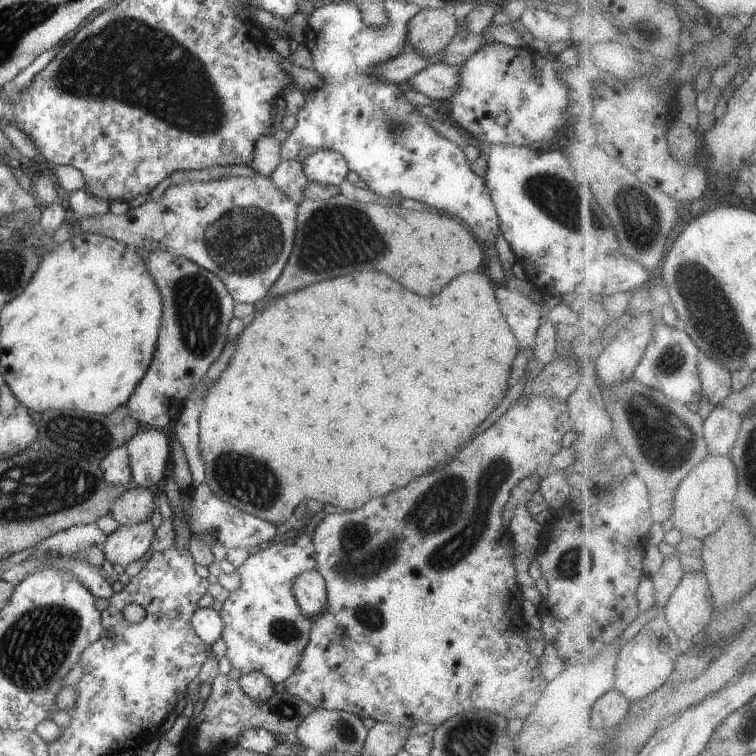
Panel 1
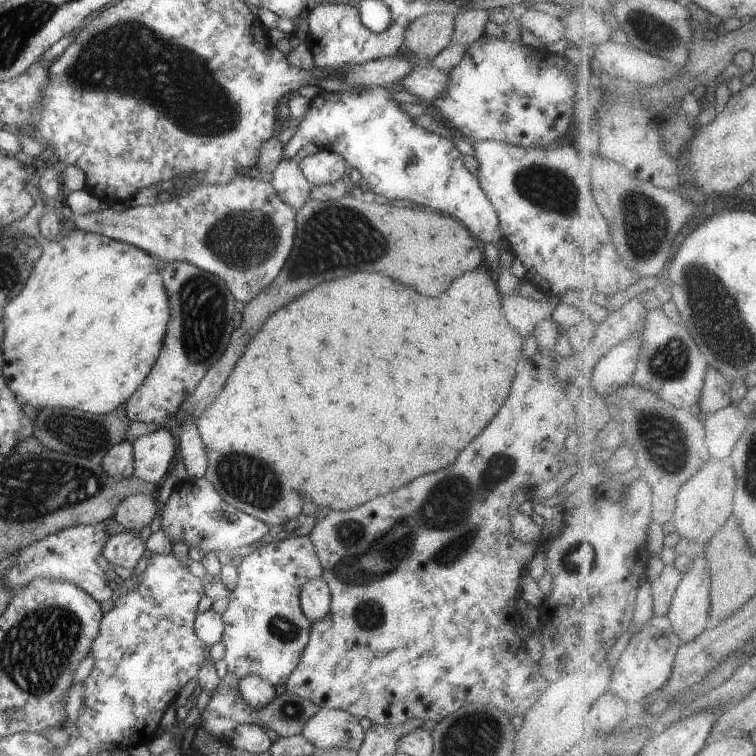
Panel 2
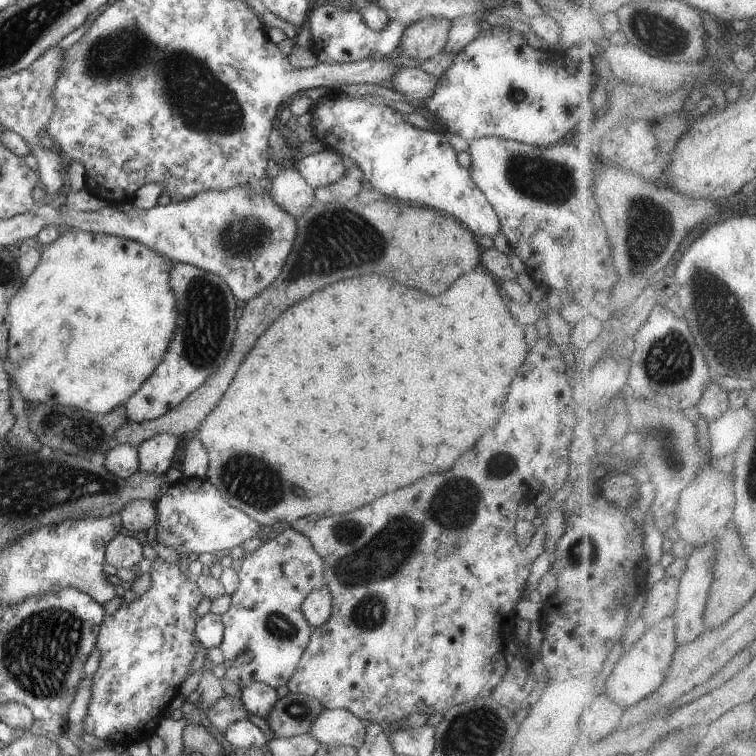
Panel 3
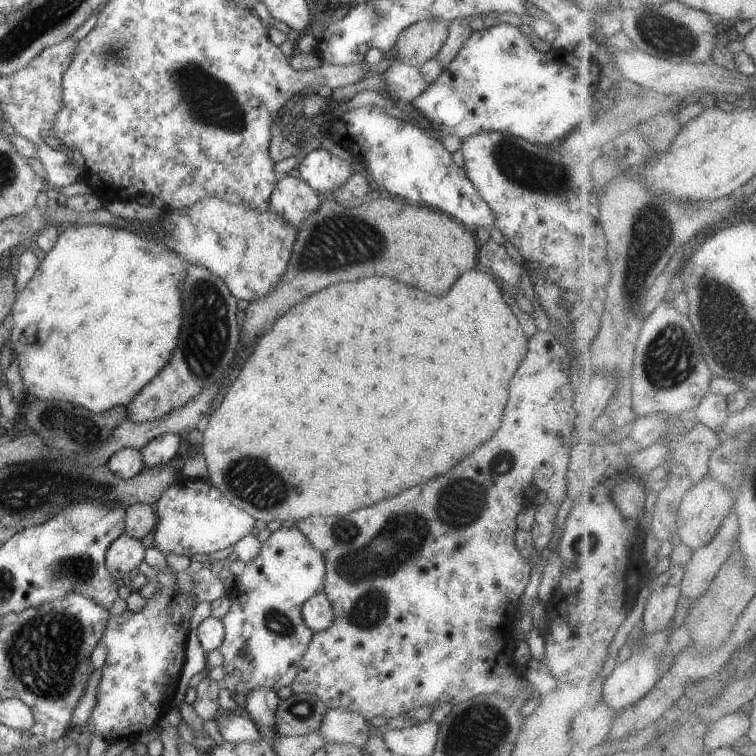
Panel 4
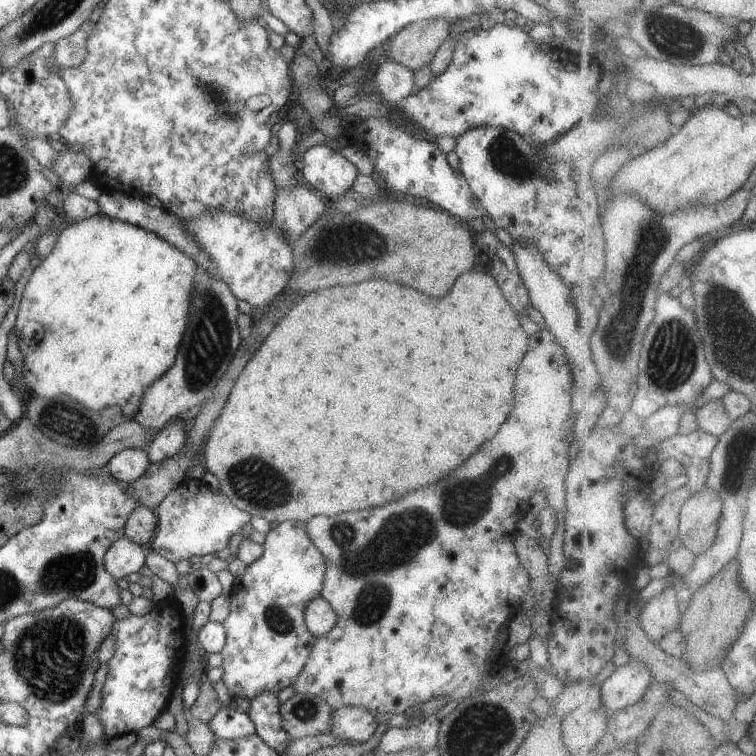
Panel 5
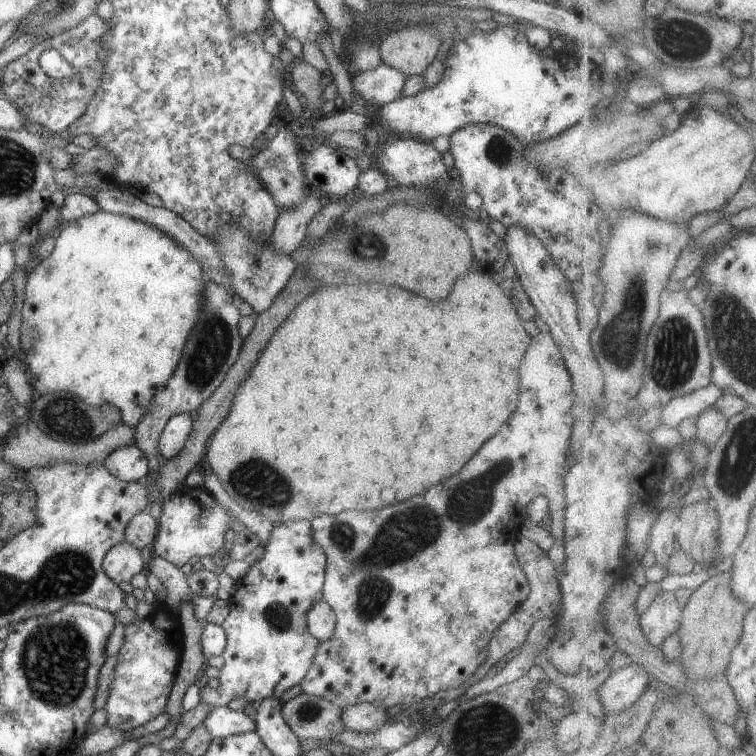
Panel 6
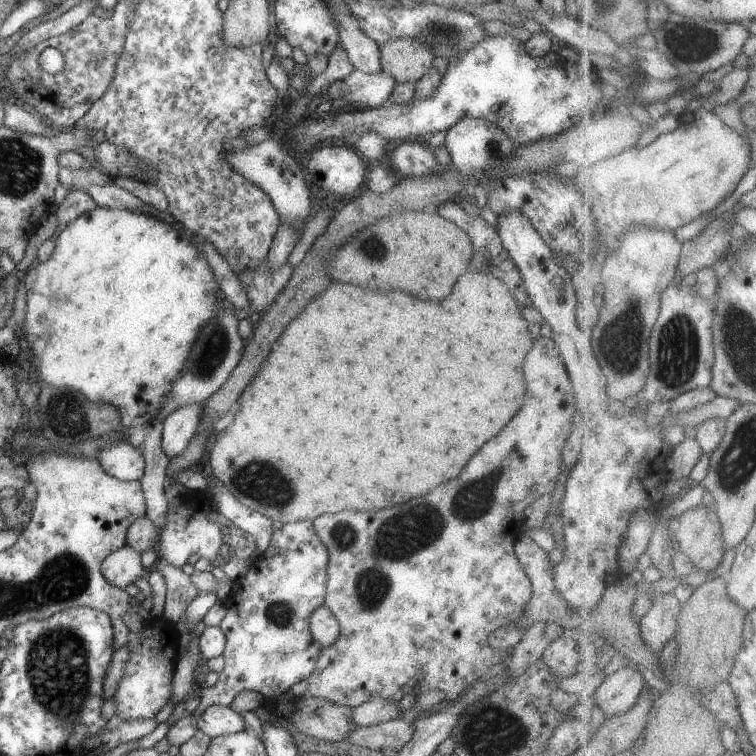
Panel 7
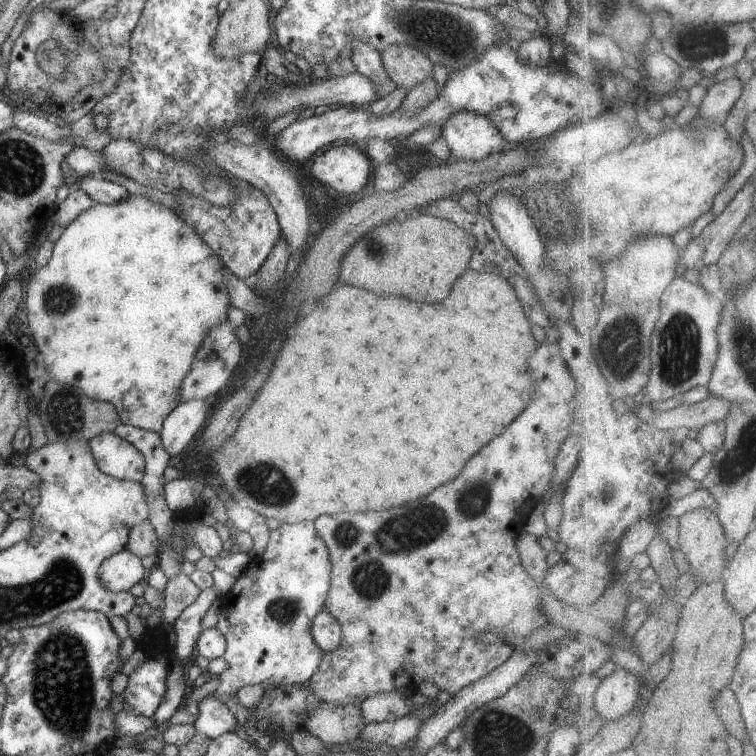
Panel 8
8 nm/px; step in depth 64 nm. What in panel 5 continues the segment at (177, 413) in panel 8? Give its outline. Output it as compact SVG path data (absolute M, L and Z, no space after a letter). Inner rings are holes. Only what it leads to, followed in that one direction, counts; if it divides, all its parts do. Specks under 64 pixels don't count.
M182 419L170 420L167 425L154 436L147 445L146 452L149 461L154 465L174 456L183 447L188 432L189 423Z

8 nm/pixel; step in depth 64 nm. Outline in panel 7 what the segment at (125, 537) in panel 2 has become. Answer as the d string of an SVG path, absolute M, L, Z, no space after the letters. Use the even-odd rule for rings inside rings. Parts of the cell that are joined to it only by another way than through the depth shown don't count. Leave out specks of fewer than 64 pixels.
M122 546L104 558L100 573L112 586L125 589L144 574L141 554L130 546Z

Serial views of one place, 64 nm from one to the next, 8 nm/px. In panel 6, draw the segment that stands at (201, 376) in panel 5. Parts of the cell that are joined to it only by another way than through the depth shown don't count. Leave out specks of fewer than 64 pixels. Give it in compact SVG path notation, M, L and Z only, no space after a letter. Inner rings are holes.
M207 280L205 289L203 290L203 305L201 317L195 325L193 332L184 345L183 355L178 366L175 368L174 374L157 389L153 401L150 403L149 412L139 420L135 428L133 444L136 445L145 455L149 462L149 472L156 475L166 460L157 449L159 436L165 427L165 424L175 414L184 411L196 411L199 406L224 382L232 365L238 360L241 351L241 343L243 338L237 330L240 320L240 311L234 302L234 299L227 293L227 290L217 285L212 280Z

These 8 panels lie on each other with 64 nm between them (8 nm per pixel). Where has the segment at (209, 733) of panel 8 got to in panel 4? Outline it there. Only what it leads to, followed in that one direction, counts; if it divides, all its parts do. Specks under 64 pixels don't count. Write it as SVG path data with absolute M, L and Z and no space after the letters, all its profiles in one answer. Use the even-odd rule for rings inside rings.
M226 713L218 720L213 720L213 726L218 728L222 738L229 743L252 742L262 739L258 727L242 714Z

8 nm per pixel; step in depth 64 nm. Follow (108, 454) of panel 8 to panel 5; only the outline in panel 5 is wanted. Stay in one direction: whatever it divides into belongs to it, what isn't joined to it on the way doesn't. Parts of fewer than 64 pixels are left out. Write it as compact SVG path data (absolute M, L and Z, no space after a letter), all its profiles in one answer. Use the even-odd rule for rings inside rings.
M124 449L115 454L105 466L117 481L132 483L151 468L152 463L145 449Z

